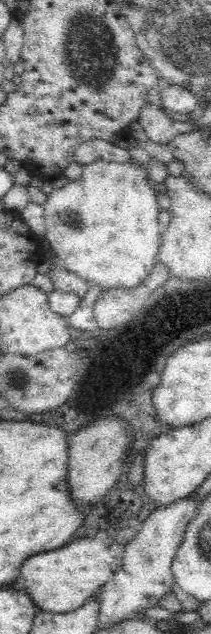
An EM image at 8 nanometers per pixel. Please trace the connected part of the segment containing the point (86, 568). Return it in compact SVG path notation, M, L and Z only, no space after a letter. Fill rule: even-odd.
M81 538L49 553L37 553L29 557L21 567L19 581L23 579L23 583L19 587L28 592L33 603L41 610L67 613L97 595L105 582L118 573L118 568L118 562L112 556L110 548L100 541Z

